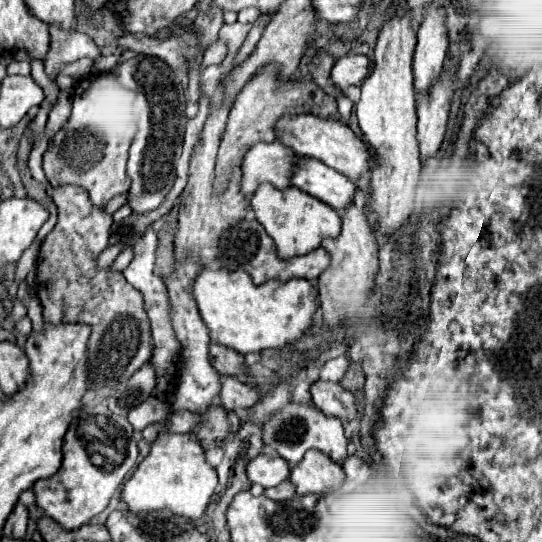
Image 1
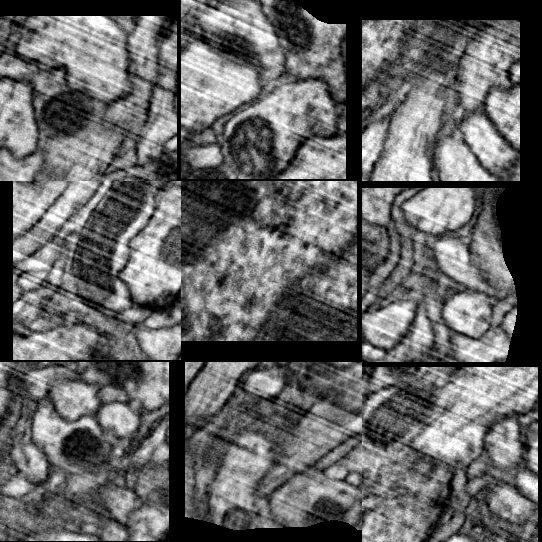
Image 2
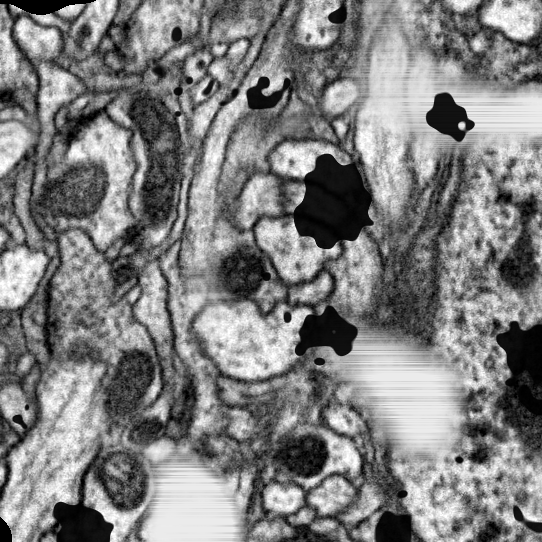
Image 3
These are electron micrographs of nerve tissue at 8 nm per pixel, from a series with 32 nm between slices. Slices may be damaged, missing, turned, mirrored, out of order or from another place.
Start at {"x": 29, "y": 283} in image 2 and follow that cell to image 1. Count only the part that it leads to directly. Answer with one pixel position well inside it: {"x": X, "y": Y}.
{"x": 216, "y": 52}

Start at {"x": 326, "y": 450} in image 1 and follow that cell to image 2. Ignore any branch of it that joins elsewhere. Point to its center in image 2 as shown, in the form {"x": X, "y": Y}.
{"x": 80, "y": 446}

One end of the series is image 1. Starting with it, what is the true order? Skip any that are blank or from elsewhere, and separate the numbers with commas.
1, 2, 3

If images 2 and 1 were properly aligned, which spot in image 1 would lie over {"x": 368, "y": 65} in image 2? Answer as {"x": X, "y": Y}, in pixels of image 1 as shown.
{"x": 461, "y": 207}

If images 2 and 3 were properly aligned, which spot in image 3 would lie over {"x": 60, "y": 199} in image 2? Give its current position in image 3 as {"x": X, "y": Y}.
{"x": 216, "y": 174}

